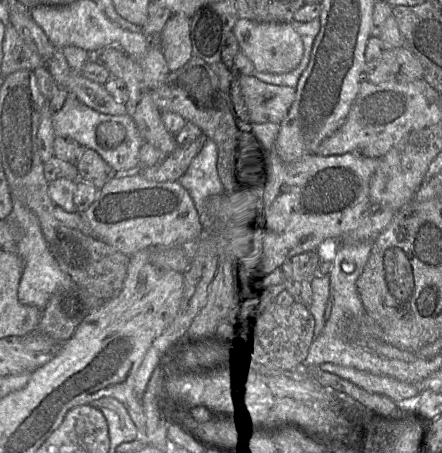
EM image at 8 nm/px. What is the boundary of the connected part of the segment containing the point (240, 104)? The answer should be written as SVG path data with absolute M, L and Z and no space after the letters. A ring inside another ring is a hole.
M243 76L232 81L230 97L241 120L251 124L280 124L295 100L295 92L294 87Z

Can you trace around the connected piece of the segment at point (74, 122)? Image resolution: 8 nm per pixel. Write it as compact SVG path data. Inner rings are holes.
M69 92L62 109L52 115L56 136L72 138L82 147L91 150L94 147L98 152L113 152L114 143L98 135L101 133L99 126L103 123L113 123L113 120L84 105L72 92Z

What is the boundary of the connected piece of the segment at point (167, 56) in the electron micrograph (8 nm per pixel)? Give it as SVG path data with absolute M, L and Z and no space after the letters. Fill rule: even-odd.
M174 14L160 34L160 48L170 72L184 66L192 56L190 20L183 14Z

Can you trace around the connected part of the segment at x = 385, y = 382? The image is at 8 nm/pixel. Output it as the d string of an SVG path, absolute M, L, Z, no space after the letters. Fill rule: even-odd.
M322 363L319 367L323 371L351 381L366 391L385 395L394 402L400 402L421 393L421 382L403 382L389 376L375 375L353 367L344 367L333 363Z

